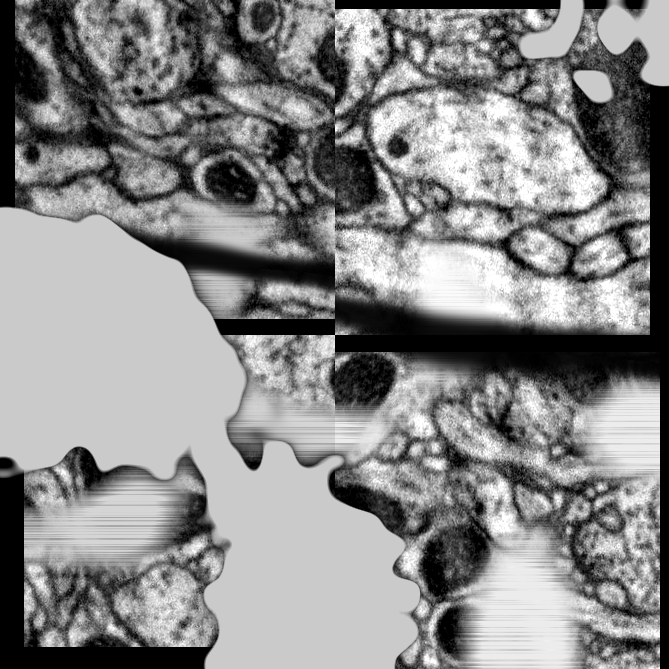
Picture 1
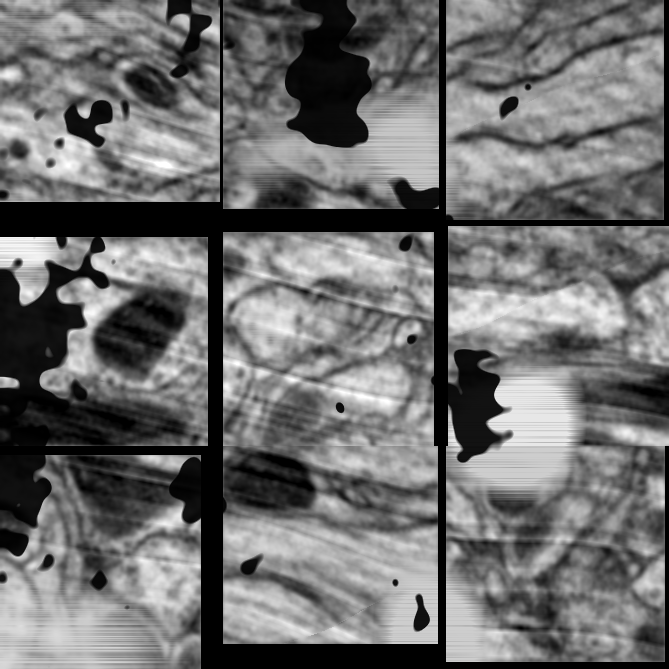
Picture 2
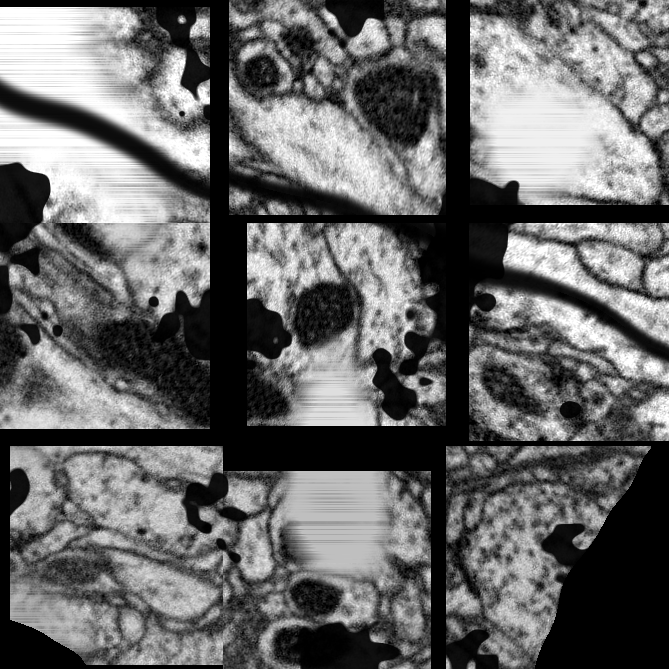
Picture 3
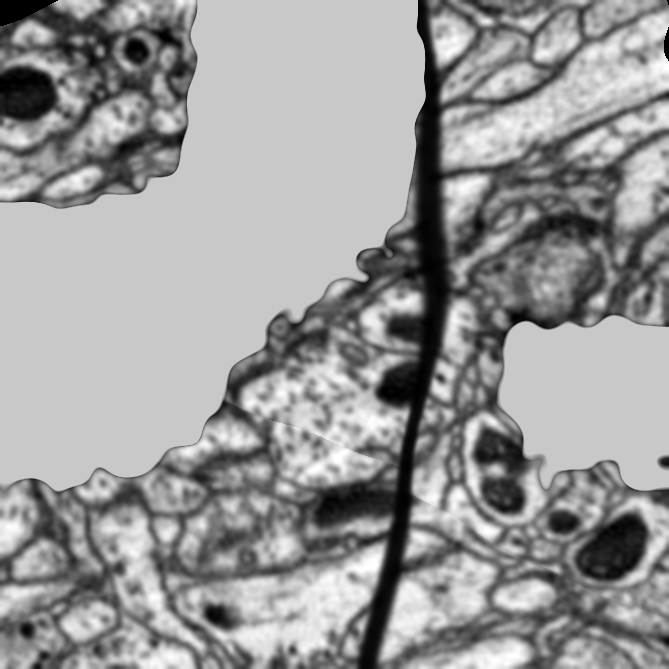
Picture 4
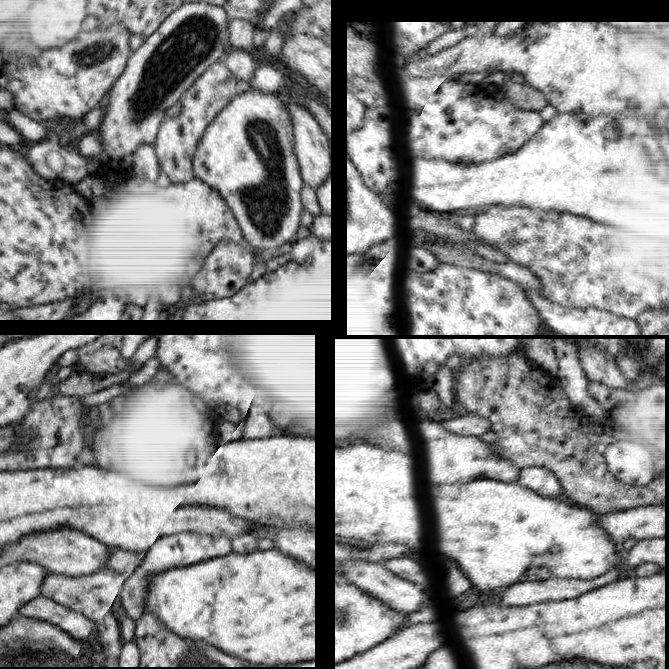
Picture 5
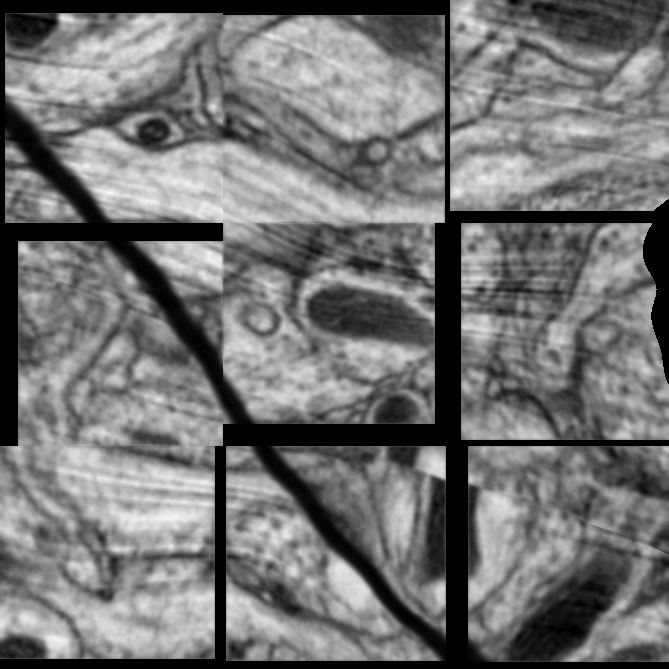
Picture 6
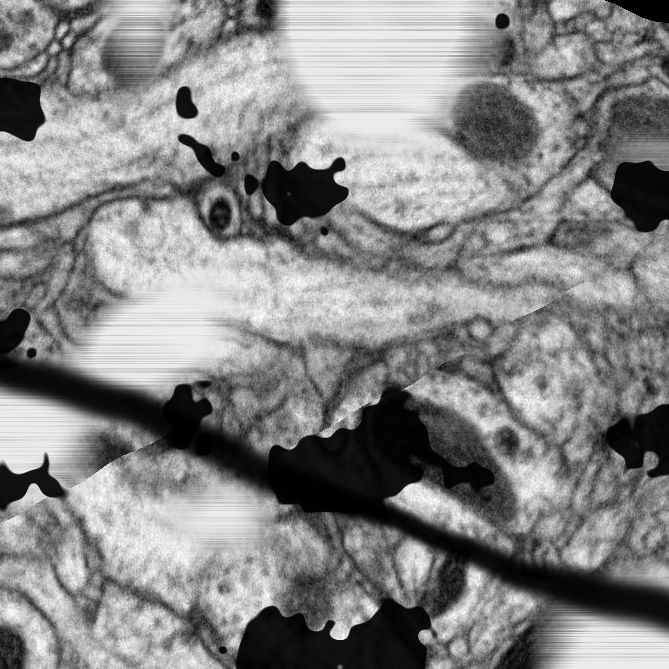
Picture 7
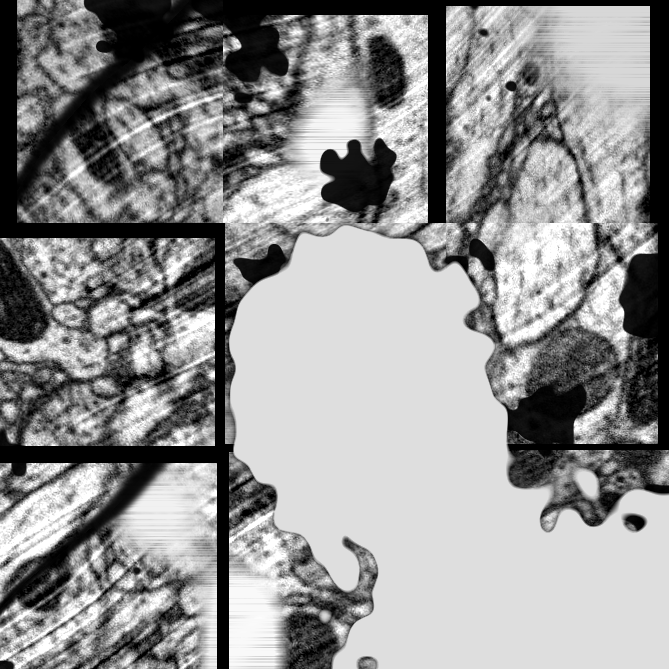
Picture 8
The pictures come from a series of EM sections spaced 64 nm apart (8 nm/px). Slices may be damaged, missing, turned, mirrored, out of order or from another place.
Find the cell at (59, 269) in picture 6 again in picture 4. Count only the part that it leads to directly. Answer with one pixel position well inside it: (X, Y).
(125, 538)

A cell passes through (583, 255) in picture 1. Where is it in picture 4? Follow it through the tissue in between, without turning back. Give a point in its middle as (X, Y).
(559, 41)

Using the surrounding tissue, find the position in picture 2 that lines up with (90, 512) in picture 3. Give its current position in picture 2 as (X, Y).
(272, 358)

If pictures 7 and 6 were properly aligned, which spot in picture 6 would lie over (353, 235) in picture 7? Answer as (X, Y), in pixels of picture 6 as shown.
(302, 142)

